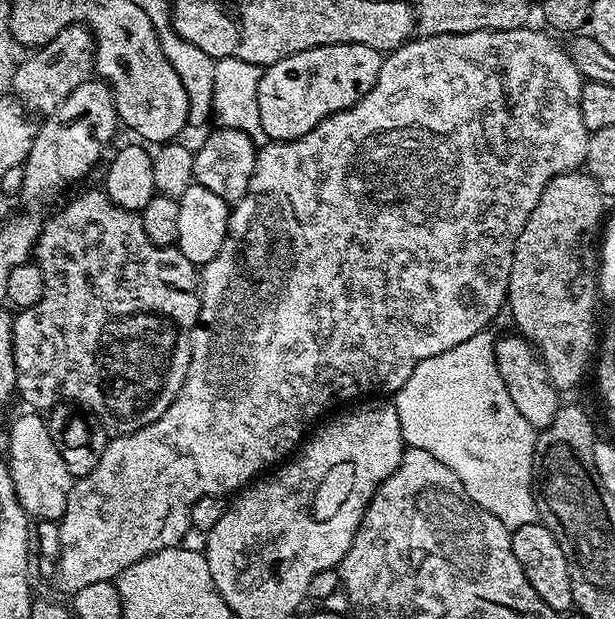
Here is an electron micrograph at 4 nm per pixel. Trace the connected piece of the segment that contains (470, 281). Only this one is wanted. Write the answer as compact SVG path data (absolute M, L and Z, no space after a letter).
M525 26L514 30L498 30L497 32L442 34L441 36L413 38L401 48L395 48L393 52L387 53L381 59L378 78L374 82L374 86L354 106L350 106L341 112L335 112L333 116L326 117L322 122L318 122L318 126L314 126L314 130L302 134L296 140L274 140L265 143L257 151L254 174L250 178L250 190L246 190L246 198L238 201L229 211L228 237L222 242L222 250L218 250L216 257L209 264L205 264L199 269L200 319L196 321L196 329L192 331L190 366L188 367L186 378L182 382L182 390L178 390L174 402L170 402L168 409L157 420L150 422L150 426L140 428L137 432L113 435L109 439L98 466L94 466L94 470L90 474L77 479L69 490L64 516L58 521L61 538L61 554L58 559L58 566L60 566L60 584L65 588L65 593L77 592L82 590L82 586L91 586L94 582L115 581L120 573L124 572L134 562L138 562L163 548L177 547L181 543L183 535L192 526L190 510L194 506L194 502L198 502L198 498L203 496L224 496L232 491L232 493L235 493L241 486L255 481L265 470L279 465L281 461L291 457L297 451L298 445L305 439L306 433L325 415L323 412L327 408L332 408L335 404L342 403L343 400L356 402L359 401L356 400L359 396L372 396L375 392L395 394L407 382L410 374L414 374L418 362L422 362L426 358L434 358L438 354L442 354L446 350L466 342L466 338L474 338L474 334L483 332L489 327L488 323L499 314L500 308L502 312L508 298L510 266L514 262L514 246L518 242L518 234L522 234L522 226L526 226L534 206L538 206L538 198L542 198L548 183L562 174L577 171L583 165L590 135L588 127L582 122L582 110L580 109L580 95L584 89L585 81L582 79L579 70L574 66L574 62L569 58L567 49L556 42L557 37L547 31L544 31L545 33L539 32L538 29L532 27Z

